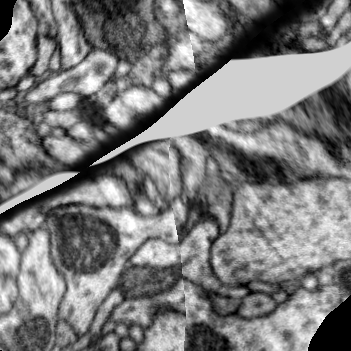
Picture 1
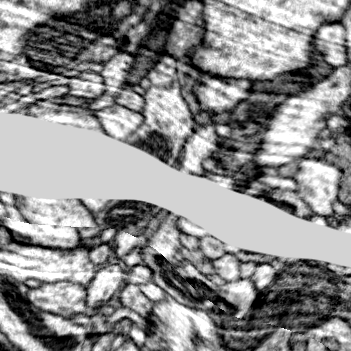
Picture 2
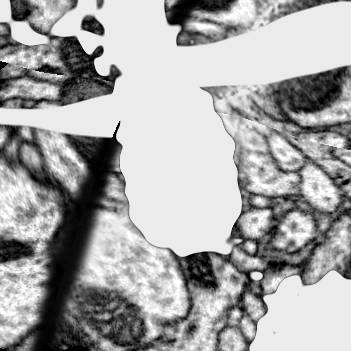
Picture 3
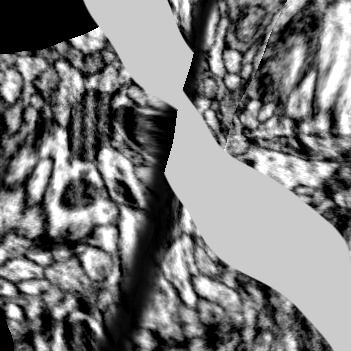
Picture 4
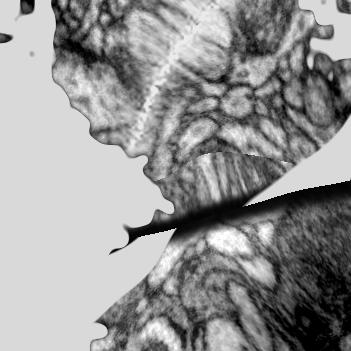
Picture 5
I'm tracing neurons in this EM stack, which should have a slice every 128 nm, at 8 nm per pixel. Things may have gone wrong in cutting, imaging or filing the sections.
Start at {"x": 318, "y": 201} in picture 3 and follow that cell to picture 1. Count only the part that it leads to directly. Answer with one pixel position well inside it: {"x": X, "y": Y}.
{"x": 201, "y": 17}

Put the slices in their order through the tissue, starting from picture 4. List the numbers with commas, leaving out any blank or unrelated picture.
4, 2, 5, 1, 3

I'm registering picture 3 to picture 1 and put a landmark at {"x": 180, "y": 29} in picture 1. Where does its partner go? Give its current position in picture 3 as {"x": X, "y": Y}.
{"x": 329, "y": 160}

